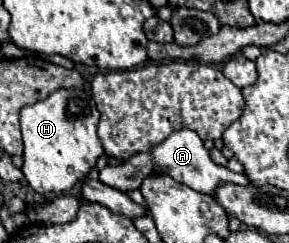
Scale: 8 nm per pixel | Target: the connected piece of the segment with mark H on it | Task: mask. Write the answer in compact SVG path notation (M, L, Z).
M62 88L52 92L46 100L24 106L20 110L20 126L24 140L22 172L32 190L42 196L64 194L82 182L104 154L102 142L96 134L100 112L86 90Z

